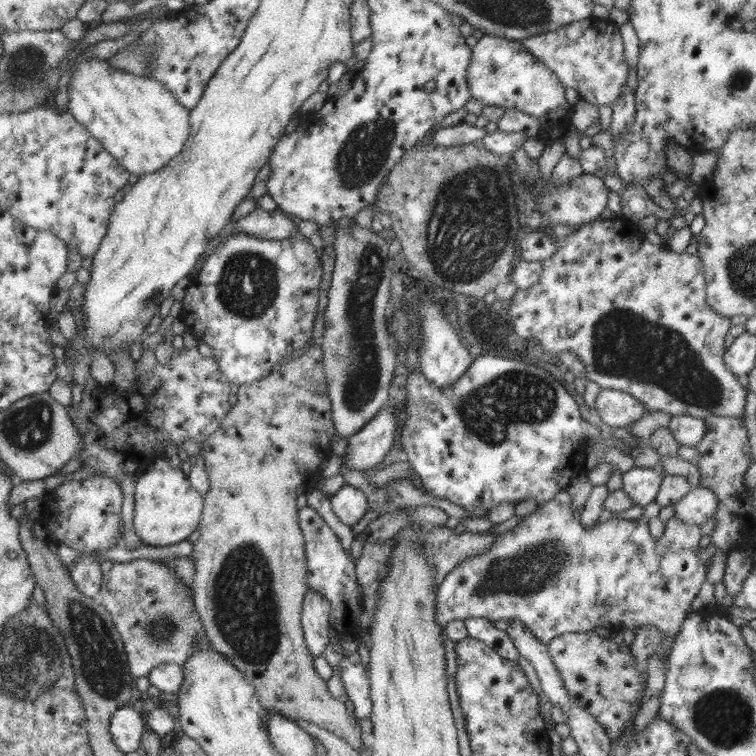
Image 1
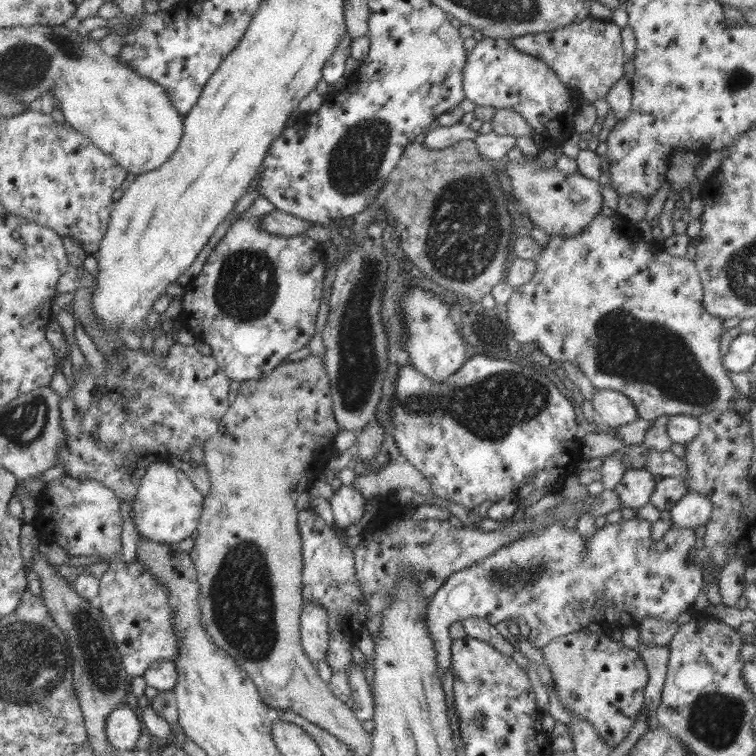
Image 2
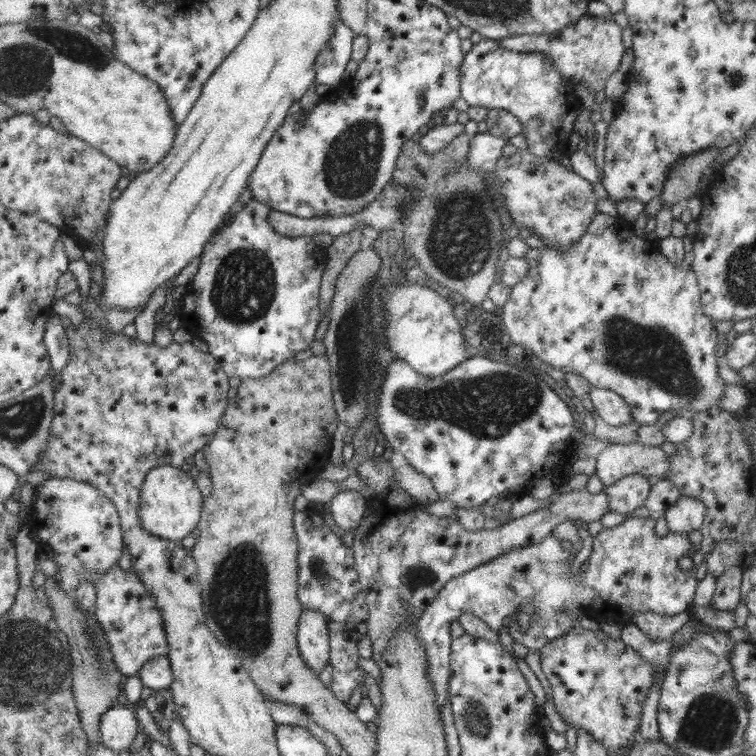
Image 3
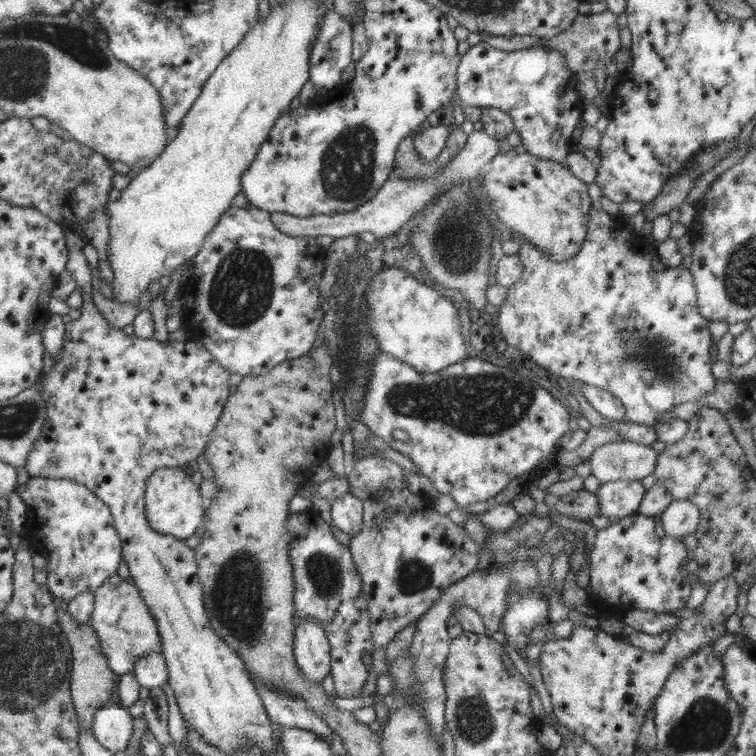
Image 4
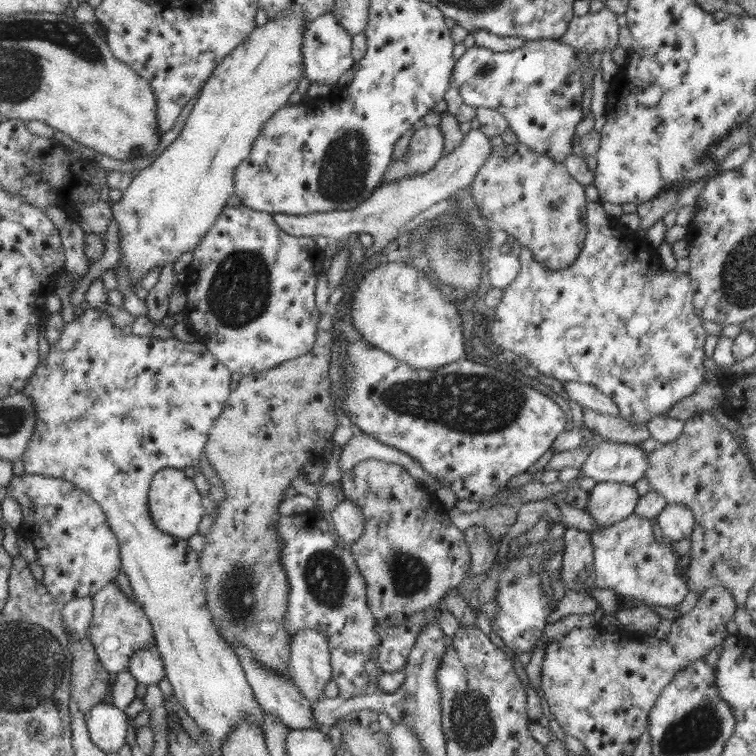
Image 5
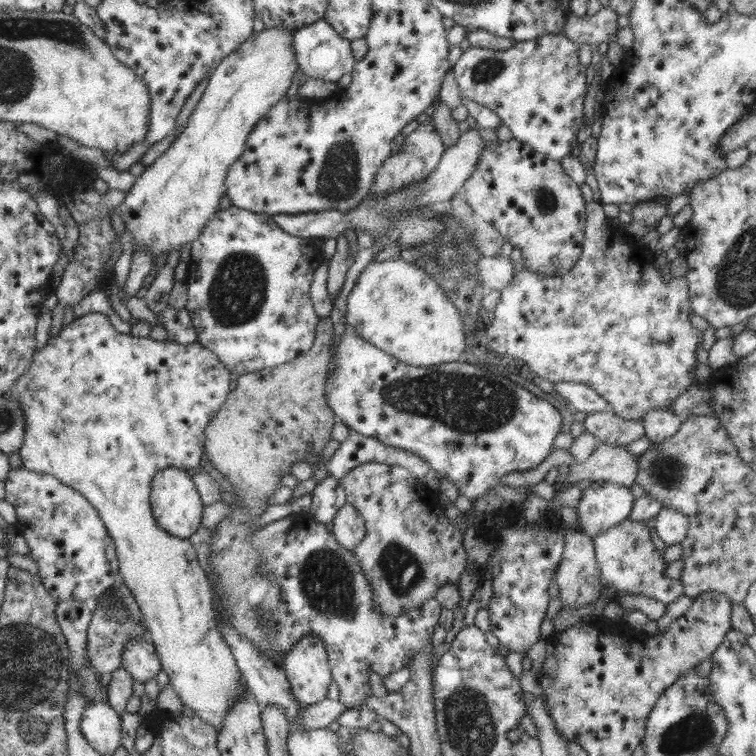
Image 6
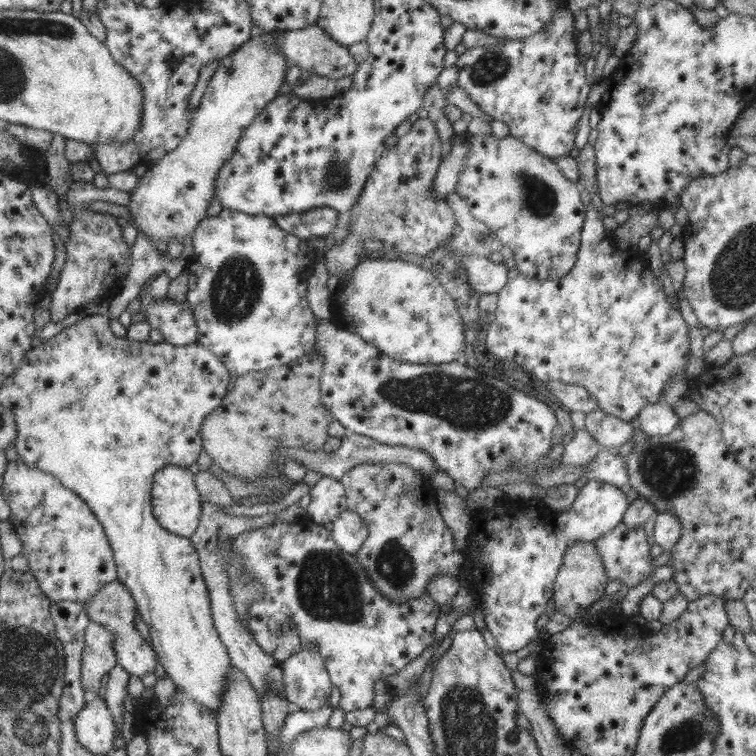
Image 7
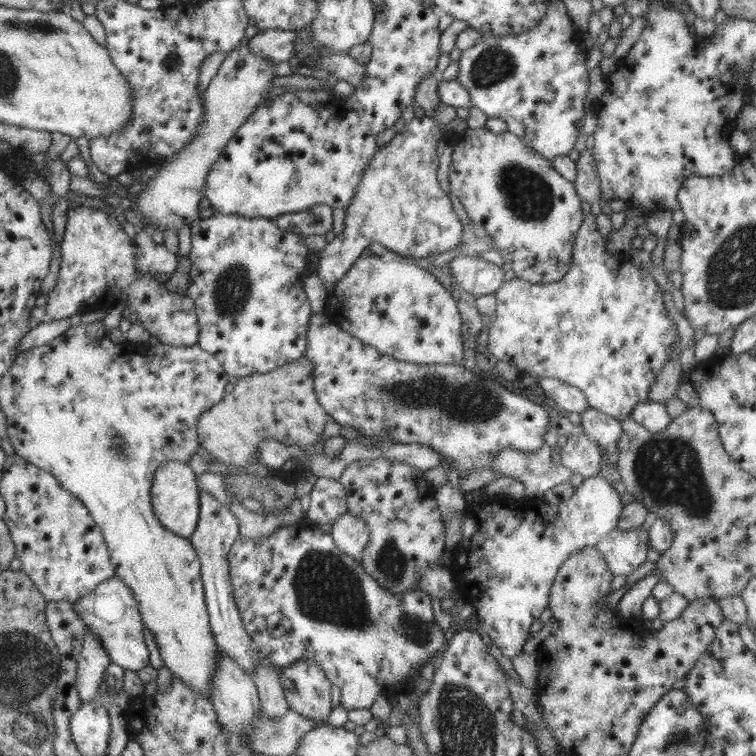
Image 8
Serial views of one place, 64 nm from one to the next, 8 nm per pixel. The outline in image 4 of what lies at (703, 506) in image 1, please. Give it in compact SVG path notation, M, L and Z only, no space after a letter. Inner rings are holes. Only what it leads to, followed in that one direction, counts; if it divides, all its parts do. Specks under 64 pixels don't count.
M674 500L658 517L666 537L684 538L700 525L700 508L688 500Z

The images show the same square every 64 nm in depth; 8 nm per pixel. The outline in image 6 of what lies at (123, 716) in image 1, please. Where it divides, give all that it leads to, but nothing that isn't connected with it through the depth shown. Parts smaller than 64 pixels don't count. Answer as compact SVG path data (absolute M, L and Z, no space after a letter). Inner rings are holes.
M92 701L86 703L80 729L86 741L102 754L113 754L121 745L122 720L120 713L108 703Z

